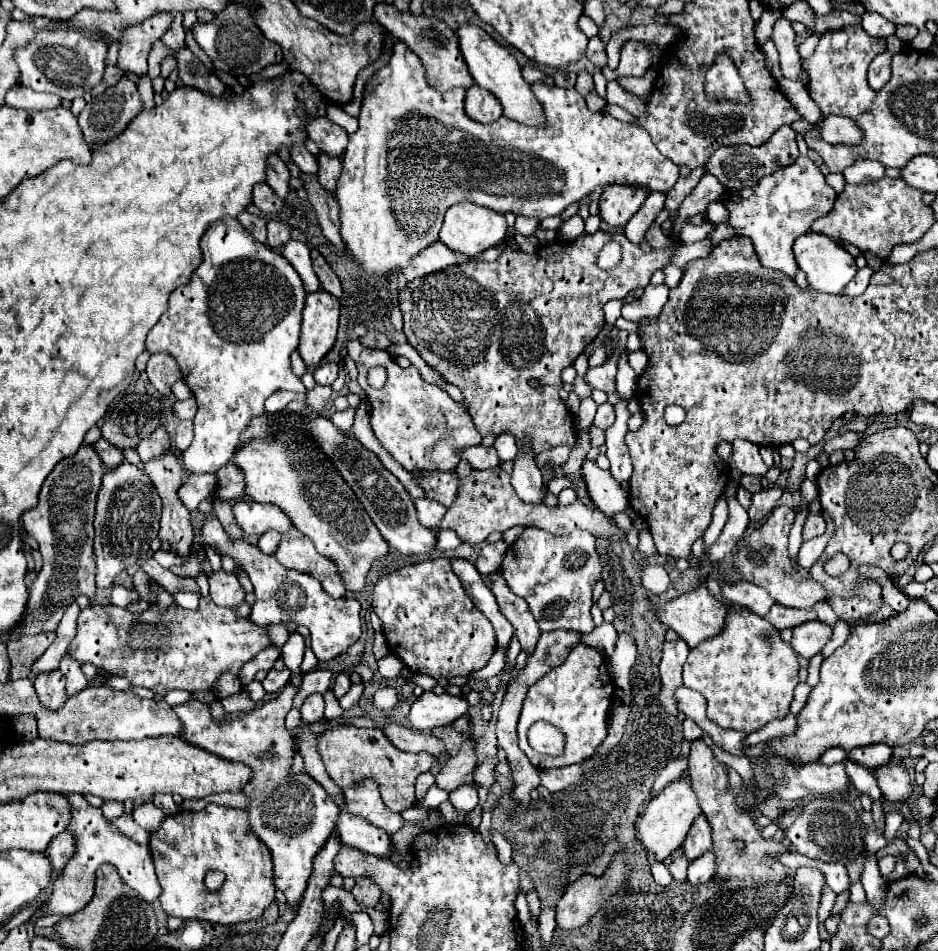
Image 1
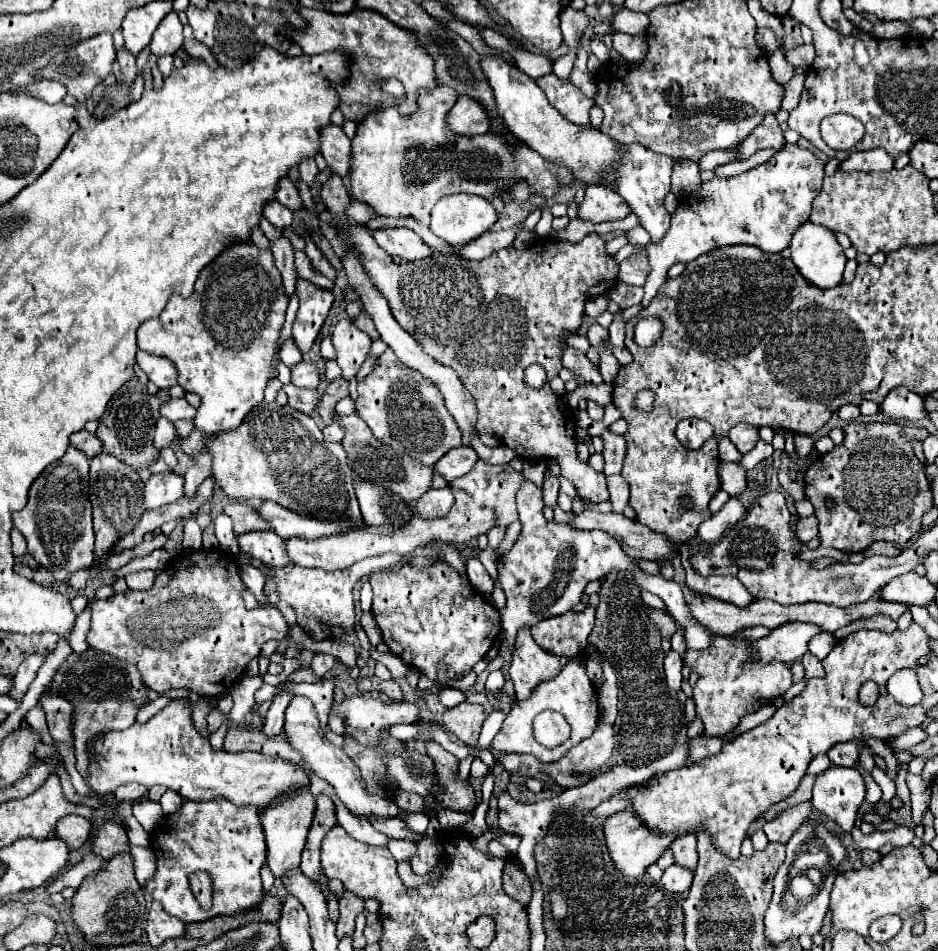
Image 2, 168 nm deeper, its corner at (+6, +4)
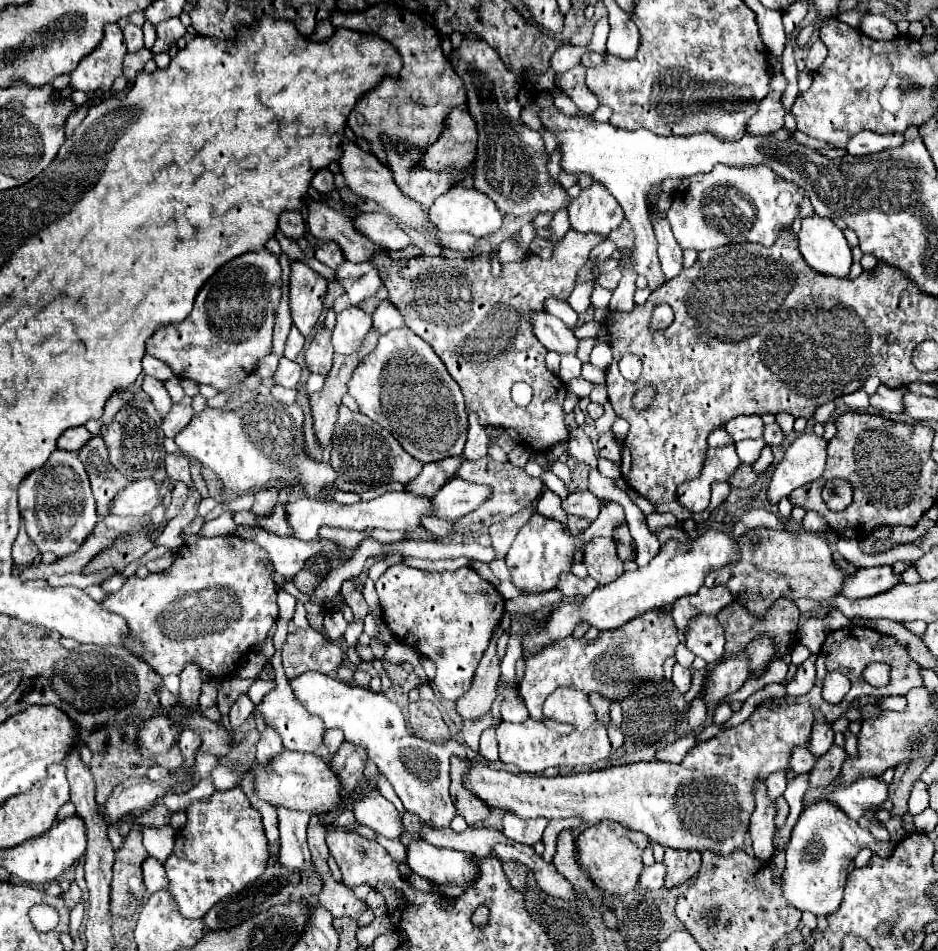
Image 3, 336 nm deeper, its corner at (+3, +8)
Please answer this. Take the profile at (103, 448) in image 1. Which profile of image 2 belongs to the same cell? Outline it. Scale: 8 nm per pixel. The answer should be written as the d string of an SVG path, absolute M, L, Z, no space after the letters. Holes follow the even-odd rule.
M86 430L74 432L72 438L70 438L70 446L82 450L88 458L94 458L96 454L102 452L102 442L96 438L96 434L90 434Z

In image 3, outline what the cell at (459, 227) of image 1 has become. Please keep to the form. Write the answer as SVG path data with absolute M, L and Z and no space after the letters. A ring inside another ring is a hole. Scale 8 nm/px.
M461 184L453 186L447 194L439 196L433 202L429 214L431 214L431 222L443 232L467 232L467 234L481 238L481 236L489 236L501 228L501 212L497 210L495 202L473 186L461 186Z

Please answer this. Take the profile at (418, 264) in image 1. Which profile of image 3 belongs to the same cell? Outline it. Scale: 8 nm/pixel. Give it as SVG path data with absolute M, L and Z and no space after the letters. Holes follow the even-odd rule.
M385 212L359 214L355 224L371 242L377 242L385 250L403 250L411 244L407 232Z

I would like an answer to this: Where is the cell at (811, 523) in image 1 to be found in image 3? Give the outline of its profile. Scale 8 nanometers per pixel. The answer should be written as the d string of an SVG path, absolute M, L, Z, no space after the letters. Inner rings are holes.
M807 512L807 514L805 514L805 518L803 518L803 528L805 528L807 532L821 534L821 532L825 532L829 526L827 526L827 522L823 520L823 516L821 516L821 514Z

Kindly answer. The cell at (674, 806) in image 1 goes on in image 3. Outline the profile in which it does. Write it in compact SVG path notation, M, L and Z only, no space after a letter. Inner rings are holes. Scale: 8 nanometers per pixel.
M603 820L597 826L585 828L577 838L577 852L579 852L579 864L589 872L591 880L613 894L627 894L631 892L637 882L639 874L643 870L641 856L645 848L651 844L651 840L643 832L635 832L619 822Z

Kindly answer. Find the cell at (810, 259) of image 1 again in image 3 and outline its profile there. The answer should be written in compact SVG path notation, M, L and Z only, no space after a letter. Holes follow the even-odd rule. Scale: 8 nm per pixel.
M821 216L803 218L797 236L799 252L813 270L835 278L847 278L851 268L851 248L833 220Z

